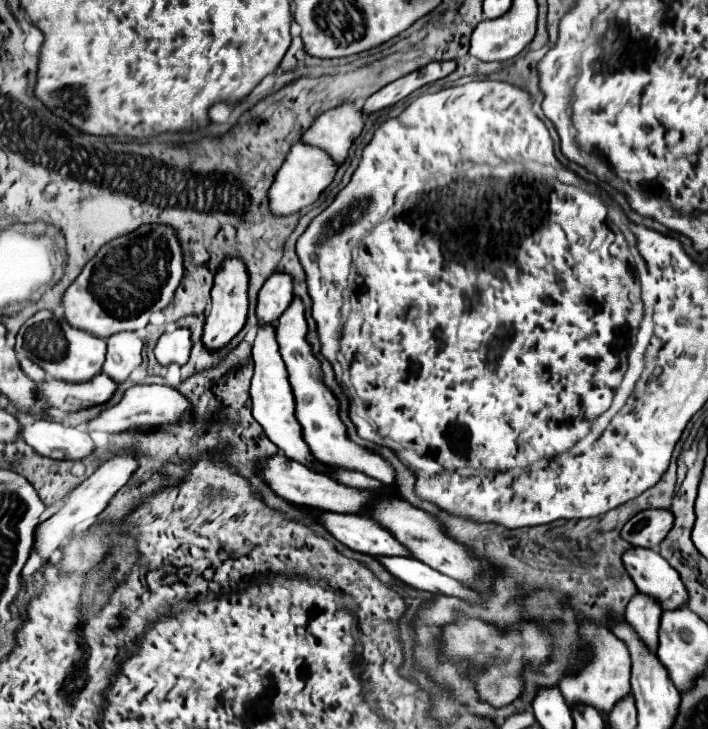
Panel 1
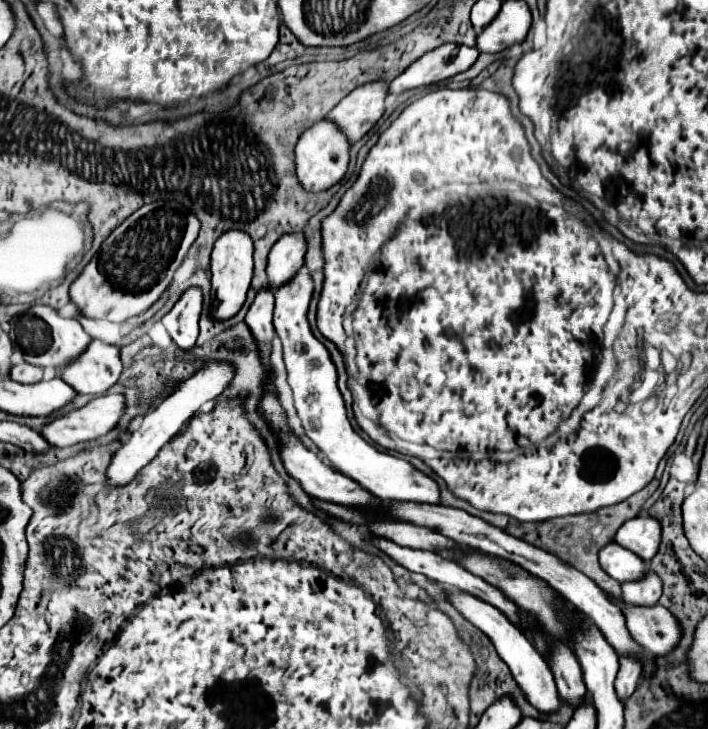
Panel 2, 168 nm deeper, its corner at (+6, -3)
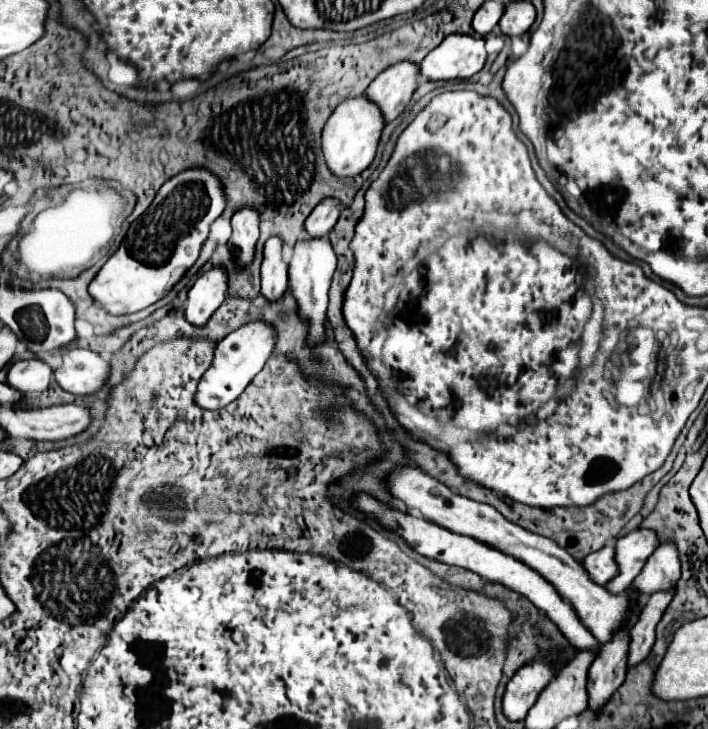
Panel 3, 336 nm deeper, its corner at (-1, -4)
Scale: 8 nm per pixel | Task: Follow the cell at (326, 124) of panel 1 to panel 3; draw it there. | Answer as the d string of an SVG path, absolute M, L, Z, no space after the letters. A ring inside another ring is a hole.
M414 62L394 64L372 80L364 96L380 108L386 122L392 122L404 112L406 104L410 102L410 96L416 90L416 76L418 64Z

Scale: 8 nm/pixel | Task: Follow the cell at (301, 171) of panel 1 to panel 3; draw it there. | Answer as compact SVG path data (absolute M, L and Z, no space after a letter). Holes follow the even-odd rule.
M364 96L344 100L344 104L340 104L332 112L322 128L322 154L328 170L340 178L352 178L364 172L374 160L382 128L384 120L380 116L380 110L376 110L370 100L366 100Z

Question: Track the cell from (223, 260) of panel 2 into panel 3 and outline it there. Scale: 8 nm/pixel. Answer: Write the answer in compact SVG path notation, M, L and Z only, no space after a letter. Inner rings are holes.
M244 208L244 212L236 212L236 216L232 216L232 230L234 232L228 246L240 250L240 262L244 266L252 264L256 242L260 238L256 212L248 212L248 208Z

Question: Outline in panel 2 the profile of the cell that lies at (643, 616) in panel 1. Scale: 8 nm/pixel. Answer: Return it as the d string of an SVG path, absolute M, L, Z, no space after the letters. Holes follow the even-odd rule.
M647 571L643 579L623 583L623 601L631 603L631 605L651 607L659 601L661 593L663 593L661 577L653 571Z

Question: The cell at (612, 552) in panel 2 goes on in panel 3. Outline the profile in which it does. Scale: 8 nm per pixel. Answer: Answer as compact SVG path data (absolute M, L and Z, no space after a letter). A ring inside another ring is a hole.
M608 544L600 552L592 552L584 558L584 566L588 572L592 572L592 578L598 584L608 584L608 580L616 578L618 574L618 562L614 558L614 546Z

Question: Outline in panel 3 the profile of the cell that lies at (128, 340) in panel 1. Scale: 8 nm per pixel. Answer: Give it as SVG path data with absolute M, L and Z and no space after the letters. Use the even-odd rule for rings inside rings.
M72 348L62 356L60 368L54 370L54 380L72 394L96 394L110 378L110 362L94 350Z

